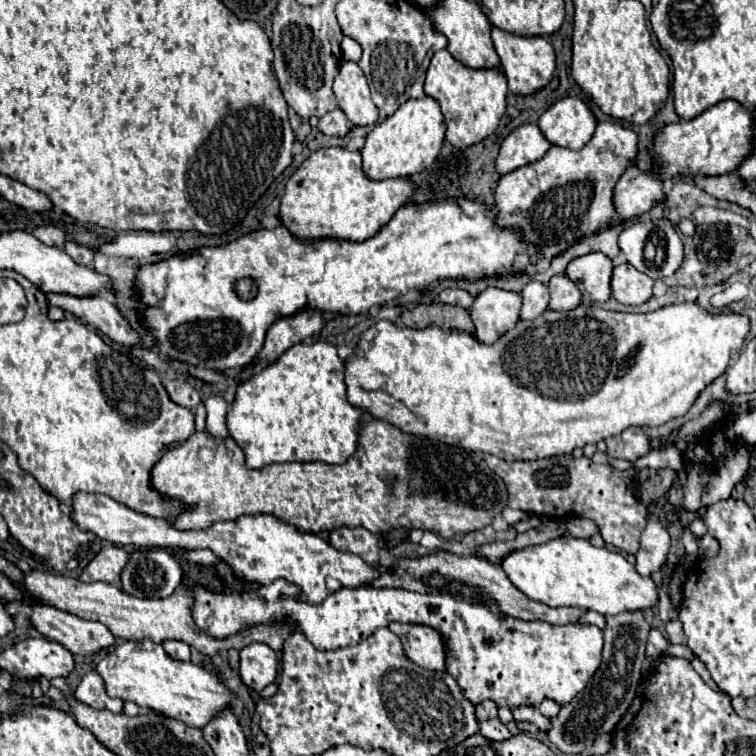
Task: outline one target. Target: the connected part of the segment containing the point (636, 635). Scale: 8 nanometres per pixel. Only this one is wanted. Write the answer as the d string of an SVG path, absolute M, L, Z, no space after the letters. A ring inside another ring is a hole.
M641 611L635 613L619 613L613 617L605 617L607 625L605 633L605 649L603 663L597 669L595 677L587 683L587 687L567 705L561 707L559 715L551 719L549 741L565 755L579 755L587 749L595 737L603 733L611 733L621 717L627 713L631 701L635 699L637 685L641 677L641 661L645 657L645 641L649 635L649 625L643 619Z

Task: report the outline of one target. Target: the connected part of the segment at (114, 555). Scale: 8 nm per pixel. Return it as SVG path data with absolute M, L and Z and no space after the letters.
M107 545L81 573L83 583L103 581L111 585L119 585L119 573L123 573L123 565L127 565L127 551L117 545Z

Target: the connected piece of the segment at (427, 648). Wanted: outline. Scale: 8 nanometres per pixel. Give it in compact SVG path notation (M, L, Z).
M391 623L389 629L403 639L403 647L407 657L417 663L419 667L431 671L443 671L447 661L447 641L437 629L429 625L415 625L415 623Z

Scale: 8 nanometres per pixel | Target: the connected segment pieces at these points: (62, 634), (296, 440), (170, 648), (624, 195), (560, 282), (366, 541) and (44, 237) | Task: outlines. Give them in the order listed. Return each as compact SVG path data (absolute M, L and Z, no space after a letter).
M39 601L25 607L29 607L33 627L43 637L67 647L73 655L91 655L115 643L115 637L103 623L81 619L53 605L39 605Z
M329 341L313 345L297 343L273 365L239 385L227 427L237 445L245 451L247 467L261 469L271 463L321 461L339 465L359 445L363 409L347 401L345 361Z
M163 641L163 649L179 661L187 661L189 659L189 645L183 641Z
M631 165L615 185L615 209L625 221L645 215L651 207L665 201L663 179L657 171L641 171Z
M557 275L549 281L547 287L549 287L549 293L551 293L549 309L553 309L553 311L571 311L571 309L581 305L581 293L569 277Z
M339 527L339 529L331 531L329 543L339 551L347 551L347 553L355 553L355 555L363 557L367 563L377 563L377 559L379 559L377 537L371 535L363 527L355 527L355 529Z
M37 227L37 229L33 231L33 235L35 235L41 243L53 245L53 247L59 247L59 249L63 249L63 247L65 247L65 241L67 241L65 231L59 229L59 227Z

